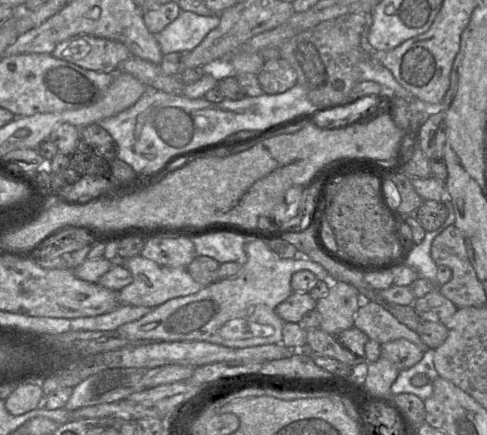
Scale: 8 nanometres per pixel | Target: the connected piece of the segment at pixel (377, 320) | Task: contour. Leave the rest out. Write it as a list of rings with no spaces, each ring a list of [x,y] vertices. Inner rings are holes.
[[[363,301],[354,319],[354,326],[363,331],[369,339],[380,344],[396,339],[407,339],[416,344],[424,353],[429,349],[418,332],[400,323],[382,305],[374,301]]]

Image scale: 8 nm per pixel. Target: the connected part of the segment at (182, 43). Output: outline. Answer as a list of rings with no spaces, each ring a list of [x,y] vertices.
[[[181,10],[178,17],[157,35],[160,50],[163,55],[190,52],[219,24],[220,14],[202,16]]]

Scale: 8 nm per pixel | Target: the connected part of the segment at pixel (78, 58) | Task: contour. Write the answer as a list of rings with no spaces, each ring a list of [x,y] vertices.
[[[92,35],[70,37],[59,43],[51,54],[56,58],[72,62],[84,69],[104,73],[116,73],[122,62],[131,56],[131,52],[122,42]]]

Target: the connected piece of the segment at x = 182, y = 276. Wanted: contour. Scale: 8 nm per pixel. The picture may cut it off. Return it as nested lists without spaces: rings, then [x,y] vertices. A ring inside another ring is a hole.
[[[140,254],[122,260],[122,264],[131,272],[133,281],[119,291],[118,306],[156,307],[172,298],[195,294],[202,288],[202,285],[191,277],[186,268],[161,266]]]

